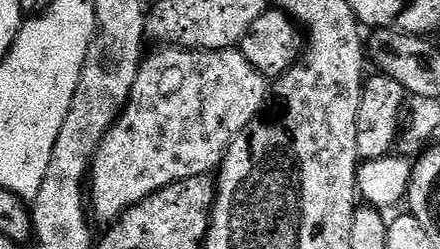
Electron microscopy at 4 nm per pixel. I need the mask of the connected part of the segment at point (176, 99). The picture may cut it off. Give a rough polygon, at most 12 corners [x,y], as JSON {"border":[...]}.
{"border":[[159,47],[91,160],[106,227],[218,170],[268,78]]}

